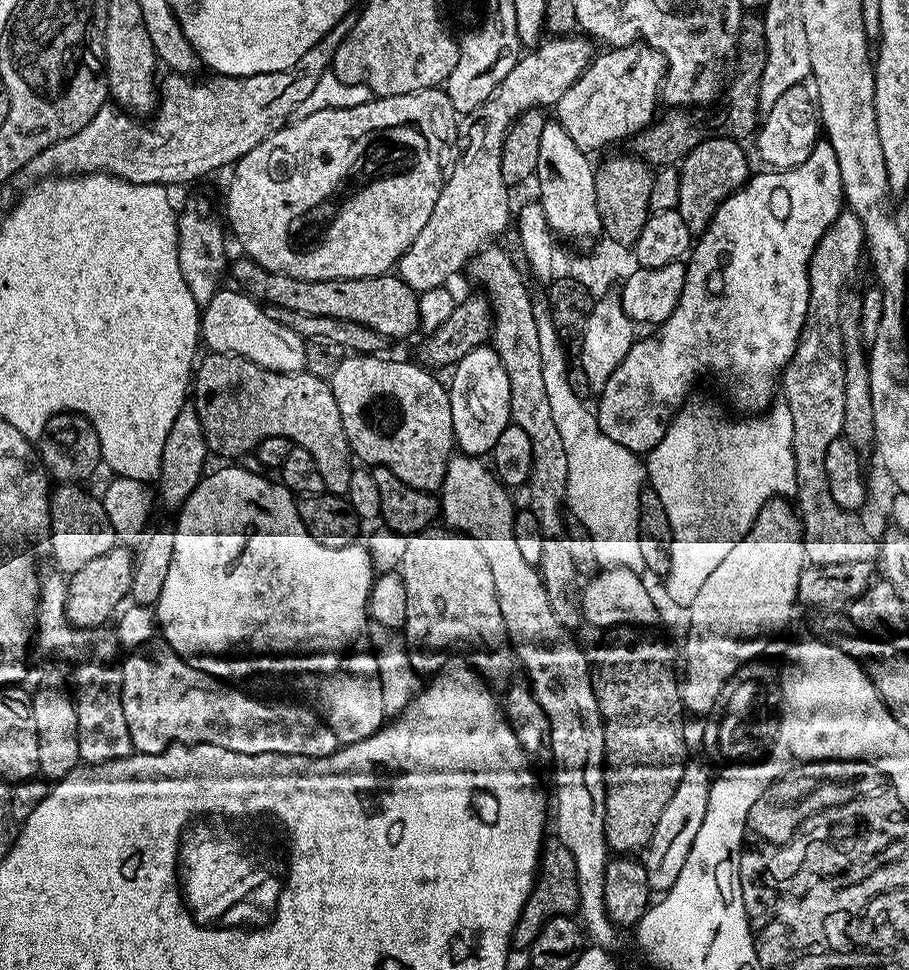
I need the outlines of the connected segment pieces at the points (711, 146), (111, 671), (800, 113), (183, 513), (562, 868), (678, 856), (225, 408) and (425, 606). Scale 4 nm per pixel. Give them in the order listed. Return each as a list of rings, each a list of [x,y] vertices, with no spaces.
[[[709,136],[701,139],[700,143],[694,145],[693,148],[685,151],[678,165],[680,189],[678,190],[678,202],[675,209],[682,214],[686,226],[693,234],[705,232],[720,203],[747,182],[750,169],[748,169],[748,156],[744,153],[744,147],[745,145],[741,141],[734,140],[730,136]]]
[[[88,660],[76,668],[76,713],[78,714],[78,742],[80,759],[85,765],[105,764],[133,755],[130,730],[122,710],[122,667]]]
[[[797,86],[786,90],[774,106],[770,106],[768,112],[763,113],[758,127],[754,133],[756,140],[756,152],[760,155],[760,160],[772,170],[783,170],[786,168],[796,168],[814,150],[816,141],[822,132],[822,125],[818,119],[818,108],[814,103],[814,96],[811,91],[807,92],[807,87]]]
[[[220,468],[217,472],[209,471],[193,492],[188,501],[179,509],[174,525],[174,552],[167,571],[166,582],[163,583],[161,597],[154,605],[156,622],[162,638],[190,666],[202,670],[225,682],[240,682],[251,676],[284,676],[288,684],[293,684],[309,705],[314,706],[320,719],[334,730],[337,741],[341,745],[353,744],[359,740],[370,738],[370,734],[384,727],[386,713],[382,706],[382,686],[378,678],[376,652],[368,652],[368,595],[372,589],[374,569],[367,547],[363,543],[353,542],[341,548],[322,546],[304,528],[296,509],[296,500],[283,484],[267,480],[259,471],[247,472],[244,468]]]
[[[554,834],[549,835],[540,849],[540,867],[536,873],[536,881],[532,883],[530,894],[522,906],[522,914],[512,931],[510,941],[512,948],[531,949],[534,938],[546,926],[552,916],[566,916],[577,911],[580,903],[580,887],[576,881],[576,867],[570,850]]]
[[[695,762],[685,764],[682,782],[678,782],[678,790],[674,790],[670,802],[666,802],[662,815],[658,817],[658,826],[654,826],[654,834],[642,856],[646,878],[653,893],[669,892],[674,882],[678,882],[678,874],[682,874],[682,866],[686,866],[686,858],[690,858],[690,846],[694,846],[694,838],[698,838],[698,829],[706,819],[713,779],[714,772],[706,765]]]
[[[209,351],[207,355],[194,368],[194,407],[198,422],[202,422],[209,453],[240,456],[243,452],[255,450],[262,438],[281,436],[291,440],[295,447],[305,448],[314,454],[314,462],[318,462],[318,470],[322,470],[325,492],[347,497],[354,457],[352,449],[348,447],[346,430],[342,430],[342,414],[338,414],[338,402],[334,402],[331,383],[319,376],[311,376],[307,370],[275,372],[241,356],[228,356],[225,352],[214,351]]]
[[[425,530],[409,536],[398,569],[401,578],[406,582],[406,622],[402,629],[402,640],[407,647],[412,668],[417,674],[435,673],[438,668],[436,655],[461,644],[464,648],[473,648],[476,651],[474,664],[485,681],[507,681],[512,664],[514,668],[514,649],[508,638],[506,622],[502,618],[502,606],[498,606],[490,562],[486,562],[486,554],[482,554],[482,546],[478,546],[474,537],[455,530],[436,531]]]

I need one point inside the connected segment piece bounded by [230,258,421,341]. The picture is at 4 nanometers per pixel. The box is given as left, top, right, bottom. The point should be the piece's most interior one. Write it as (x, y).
(386, 303)

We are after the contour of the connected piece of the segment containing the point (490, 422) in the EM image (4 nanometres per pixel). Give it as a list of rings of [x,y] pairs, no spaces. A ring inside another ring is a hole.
[[[481,346],[470,350],[470,354],[459,360],[451,372],[448,397],[456,435],[455,447],[465,456],[487,457],[511,421],[510,379],[506,367],[492,346]]]

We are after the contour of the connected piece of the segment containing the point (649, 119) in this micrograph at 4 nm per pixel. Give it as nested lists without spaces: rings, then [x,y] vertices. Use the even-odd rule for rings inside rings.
[[[637,42],[627,44],[621,48],[609,47],[604,53],[597,55],[588,64],[588,69],[580,75],[558,98],[554,105],[555,119],[574,138],[574,146],[578,146],[582,151],[592,154],[595,148],[604,148],[607,144],[612,144],[615,140],[627,141],[638,132],[644,131],[657,119],[656,103],[659,105],[662,100],[662,85],[666,80],[666,65],[664,56],[657,50],[651,48],[646,43]]]

